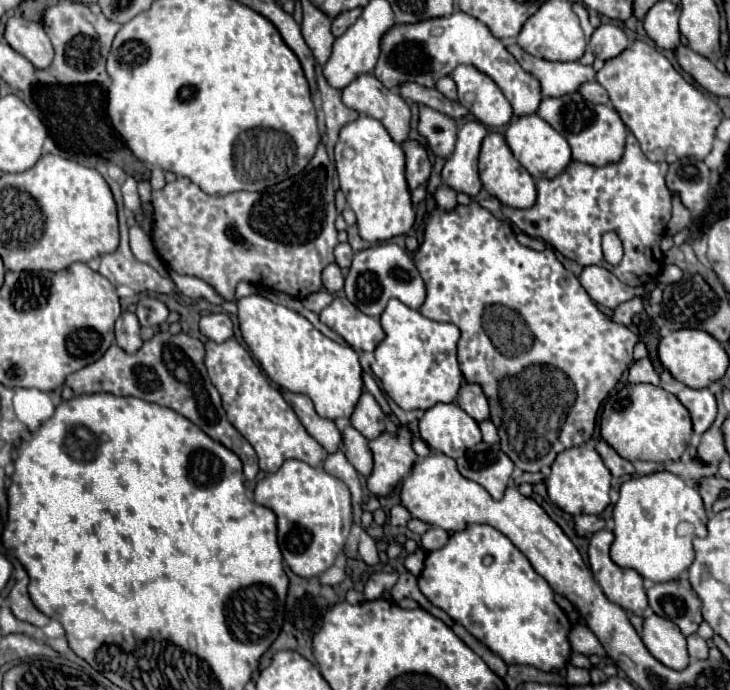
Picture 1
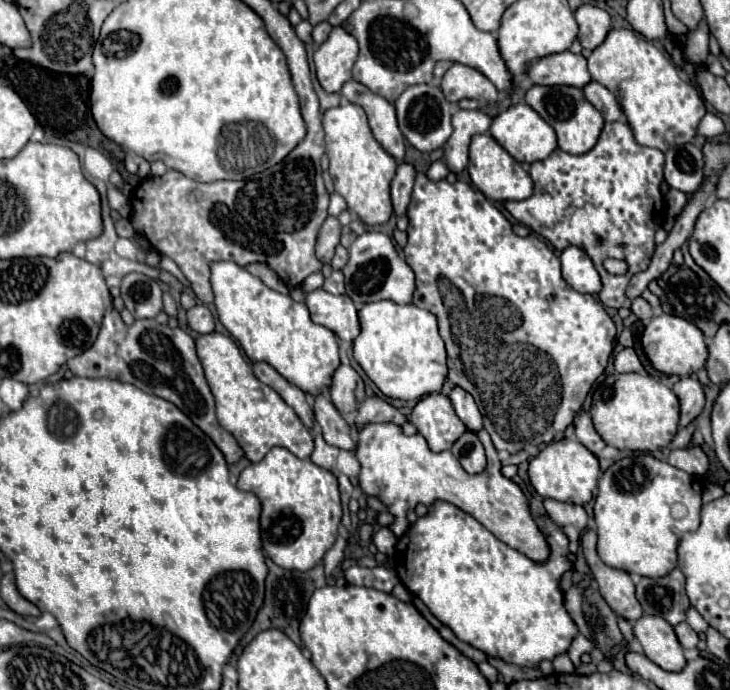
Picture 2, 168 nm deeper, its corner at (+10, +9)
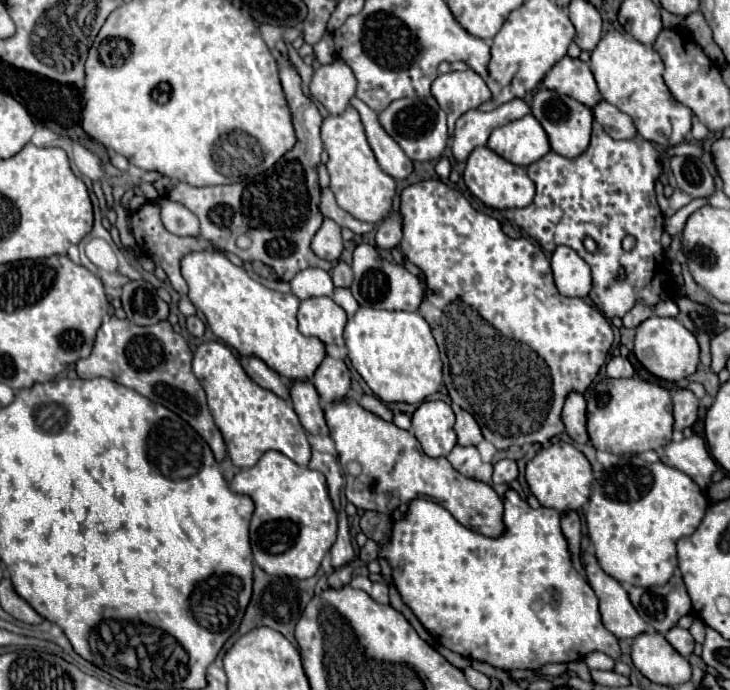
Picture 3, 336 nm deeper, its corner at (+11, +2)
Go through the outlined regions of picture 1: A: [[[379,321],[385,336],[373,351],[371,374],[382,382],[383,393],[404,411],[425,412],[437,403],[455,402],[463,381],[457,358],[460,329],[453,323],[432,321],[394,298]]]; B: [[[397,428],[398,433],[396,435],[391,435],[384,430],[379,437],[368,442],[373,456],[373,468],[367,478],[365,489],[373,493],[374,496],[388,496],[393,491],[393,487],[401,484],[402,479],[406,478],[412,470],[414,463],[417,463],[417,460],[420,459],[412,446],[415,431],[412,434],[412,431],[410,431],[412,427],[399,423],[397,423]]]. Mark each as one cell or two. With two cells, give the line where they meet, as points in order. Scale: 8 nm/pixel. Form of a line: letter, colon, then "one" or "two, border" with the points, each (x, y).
A: one
B: one

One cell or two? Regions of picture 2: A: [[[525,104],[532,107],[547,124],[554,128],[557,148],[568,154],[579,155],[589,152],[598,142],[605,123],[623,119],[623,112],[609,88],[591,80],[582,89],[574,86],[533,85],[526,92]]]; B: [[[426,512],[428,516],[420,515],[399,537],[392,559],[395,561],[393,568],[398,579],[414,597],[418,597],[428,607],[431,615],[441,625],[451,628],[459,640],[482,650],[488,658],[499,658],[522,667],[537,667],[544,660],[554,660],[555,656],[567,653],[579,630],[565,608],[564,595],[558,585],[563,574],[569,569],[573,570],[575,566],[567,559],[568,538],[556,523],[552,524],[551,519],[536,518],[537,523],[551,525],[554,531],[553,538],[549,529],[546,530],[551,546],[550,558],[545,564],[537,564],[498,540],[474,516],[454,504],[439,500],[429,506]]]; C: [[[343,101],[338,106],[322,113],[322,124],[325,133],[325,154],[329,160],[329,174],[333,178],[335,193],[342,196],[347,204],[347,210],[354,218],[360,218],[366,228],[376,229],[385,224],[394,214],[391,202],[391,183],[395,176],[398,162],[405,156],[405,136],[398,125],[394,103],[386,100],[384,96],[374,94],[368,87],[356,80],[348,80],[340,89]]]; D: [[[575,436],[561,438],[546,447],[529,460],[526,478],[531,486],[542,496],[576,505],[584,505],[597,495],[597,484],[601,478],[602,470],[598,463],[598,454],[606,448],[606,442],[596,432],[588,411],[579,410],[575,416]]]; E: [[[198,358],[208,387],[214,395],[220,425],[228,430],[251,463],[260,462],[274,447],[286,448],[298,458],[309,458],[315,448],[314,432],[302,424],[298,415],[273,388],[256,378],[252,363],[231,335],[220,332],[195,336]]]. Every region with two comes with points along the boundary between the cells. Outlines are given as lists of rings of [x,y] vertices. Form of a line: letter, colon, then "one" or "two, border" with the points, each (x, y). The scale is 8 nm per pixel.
A: two, border (582, 89), (582, 94), (599, 111), (605, 122)
B: one
C: two, border (344, 100), (356, 103), (365, 112), (373, 137), (397, 162)
D: two, border (574, 438), (577, 438), (596, 456)
E: one

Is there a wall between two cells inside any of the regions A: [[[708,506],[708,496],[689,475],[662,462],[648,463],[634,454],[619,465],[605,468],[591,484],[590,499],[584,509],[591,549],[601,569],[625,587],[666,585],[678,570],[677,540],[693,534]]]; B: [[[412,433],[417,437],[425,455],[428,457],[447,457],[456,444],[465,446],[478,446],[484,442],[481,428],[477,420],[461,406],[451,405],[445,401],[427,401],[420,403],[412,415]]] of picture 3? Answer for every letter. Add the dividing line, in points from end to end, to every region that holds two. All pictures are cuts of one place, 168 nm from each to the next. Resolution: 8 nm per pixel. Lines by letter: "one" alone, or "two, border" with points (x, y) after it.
A: one
B: two, border (453, 405), (452, 411), (455, 416), (453, 429), (457, 443)

